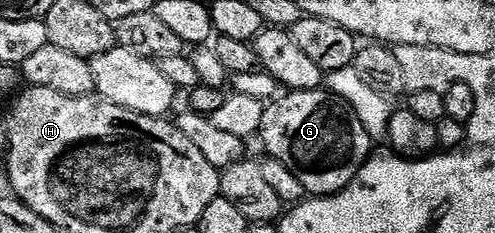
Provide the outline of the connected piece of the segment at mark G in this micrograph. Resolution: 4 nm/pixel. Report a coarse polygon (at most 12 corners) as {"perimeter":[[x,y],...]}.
{"perimeter":[[327,89],[269,101],[259,137],[312,196],[342,192],[374,141]]}

